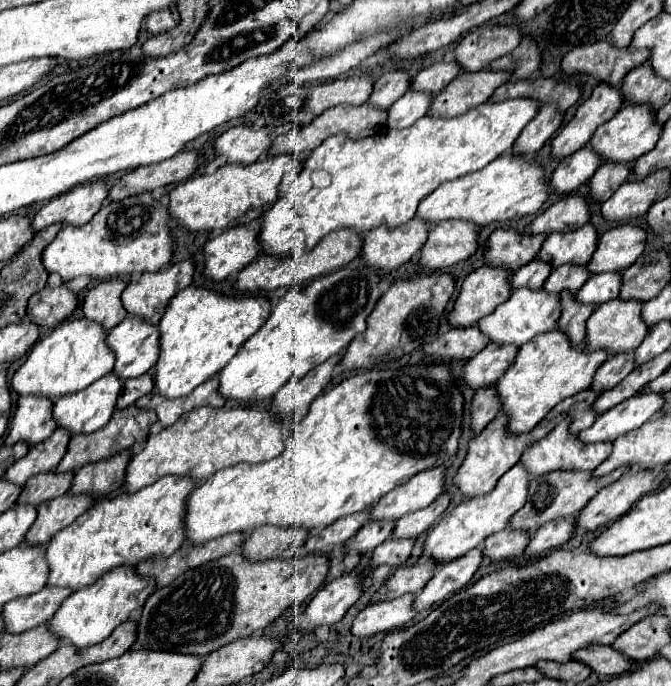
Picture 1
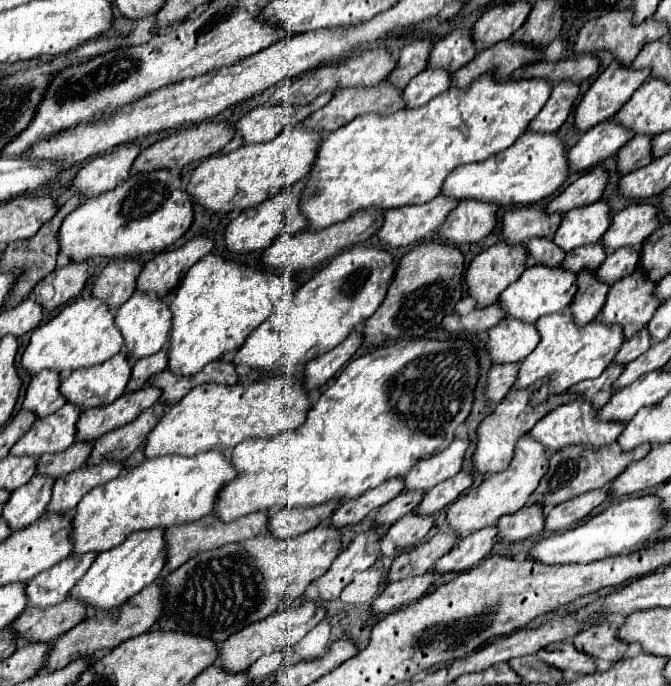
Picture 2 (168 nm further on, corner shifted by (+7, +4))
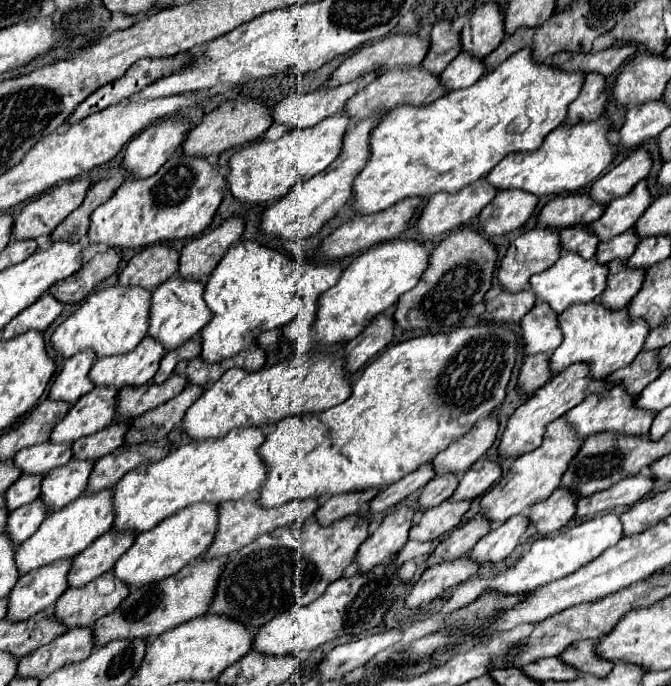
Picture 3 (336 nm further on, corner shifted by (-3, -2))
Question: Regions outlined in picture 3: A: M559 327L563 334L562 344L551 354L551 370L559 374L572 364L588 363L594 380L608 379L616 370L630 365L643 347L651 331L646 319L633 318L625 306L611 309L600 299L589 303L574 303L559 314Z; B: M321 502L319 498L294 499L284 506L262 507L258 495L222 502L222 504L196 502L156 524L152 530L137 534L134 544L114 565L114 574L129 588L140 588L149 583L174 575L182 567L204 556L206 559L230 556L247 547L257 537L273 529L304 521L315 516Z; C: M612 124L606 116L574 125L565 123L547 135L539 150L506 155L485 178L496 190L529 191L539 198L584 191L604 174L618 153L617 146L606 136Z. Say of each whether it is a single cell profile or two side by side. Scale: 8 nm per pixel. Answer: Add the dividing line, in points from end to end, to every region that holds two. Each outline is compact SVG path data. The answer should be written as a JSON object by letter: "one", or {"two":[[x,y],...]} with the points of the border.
{"A":"one","B":{"two":[[219,504],[217,529],[213,540],[203,555]]},"C":"one"}

